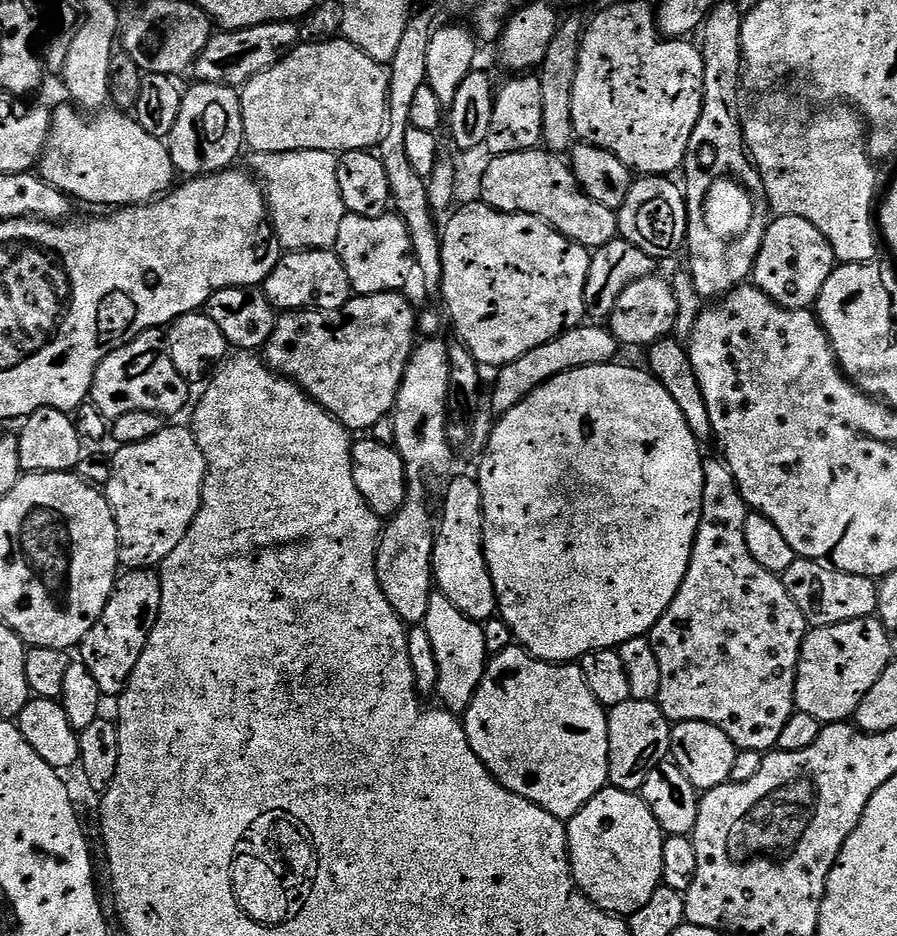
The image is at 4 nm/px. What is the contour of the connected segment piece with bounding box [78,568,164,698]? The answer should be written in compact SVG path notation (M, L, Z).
M138 568L125 571L117 579L106 610L102 610L102 618L78 645L79 663L84 664L94 682L98 682L101 697L123 697L124 688L132 683L134 670L140 667L142 654L148 651L148 639L156 629L156 619L163 607L164 581L159 571Z

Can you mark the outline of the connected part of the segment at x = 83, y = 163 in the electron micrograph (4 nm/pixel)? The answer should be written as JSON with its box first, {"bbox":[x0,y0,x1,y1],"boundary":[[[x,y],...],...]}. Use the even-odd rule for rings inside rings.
{"bbox":[38,107,174,206],"boundary":[[[67,107],[52,112],[52,131],[38,165],[40,179],[73,201],[112,204],[108,206],[147,204],[173,187],[174,169],[167,143],[146,134],[129,113],[100,110],[87,120],[75,107]]]}

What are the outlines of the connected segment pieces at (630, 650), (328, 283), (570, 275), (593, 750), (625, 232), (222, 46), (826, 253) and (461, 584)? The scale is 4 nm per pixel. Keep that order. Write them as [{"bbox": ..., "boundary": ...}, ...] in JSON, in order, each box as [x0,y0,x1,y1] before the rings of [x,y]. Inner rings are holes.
[{"bbox":[618,459,810,754],"boundary":[[[705,459],[702,518],[698,526],[696,541],[692,547],[692,557],[690,558],[690,566],[686,570],[686,578],[674,598],[674,602],[670,602],[670,606],[662,614],[662,618],[658,618],[658,622],[652,627],[650,639],[643,636],[630,638],[630,642],[621,644],[618,651],[622,658],[622,667],[626,669],[630,681],[630,694],[633,700],[655,700],[669,722],[682,720],[710,722],[710,726],[718,726],[718,730],[722,730],[722,734],[726,734],[726,738],[735,742],[737,749],[767,754],[776,748],[778,737],[782,734],[786,722],[791,718],[796,708],[796,671],[800,661],[802,642],[810,631],[810,625],[802,618],[802,610],[798,610],[798,606],[794,606],[794,598],[790,598],[790,594],[786,594],[783,579],[779,575],[771,573],[770,570],[764,569],[751,557],[744,533],[749,513],[748,503],[744,501],[738,490],[738,482],[723,459]]]},{"bbox":[262,248,354,312],"boundary":[[[322,248],[281,255],[272,273],[264,279],[262,290],[267,294],[268,301],[276,309],[284,312],[301,310],[339,312],[354,295],[350,278],[346,278],[346,266],[342,266],[335,251]]]},{"bbox":[440,202,592,370],"boundary":[[[483,202],[475,203],[457,207],[447,217],[448,225],[443,225],[440,242],[444,271],[442,297],[460,335],[459,343],[468,349],[477,364],[489,364],[492,370],[499,370],[534,350],[534,346],[542,346],[572,328],[581,327],[583,320],[580,319],[586,316],[584,295],[592,252],[536,216],[500,212]]]},{"bbox":[462,646,608,821],"boundary":[[[511,646],[489,659],[484,667],[482,682],[470,702],[470,706],[462,714],[462,731],[468,739],[468,746],[474,750],[477,761],[483,764],[485,772],[492,775],[493,780],[500,783],[501,788],[514,796],[520,796],[529,804],[538,806],[540,811],[554,814],[556,820],[569,821],[594,794],[598,794],[608,784],[608,712],[590,694],[590,686],[586,686],[586,678],[582,674],[579,663],[552,664],[548,660],[540,660],[531,656],[524,648]]]},{"bbox":[618,176,688,262],"boundary":[[[640,176],[633,179],[630,186],[630,194],[626,194],[626,202],[618,209],[618,219],[620,221],[619,235],[628,240],[638,250],[650,254],[657,262],[668,260],[676,251],[685,247],[688,238],[688,202],[684,198],[683,187],[676,184],[668,176]]]},{"bbox":[191,20,301,90],"boundary":[[[281,20],[274,24],[217,31],[192,63],[191,75],[196,75],[195,79],[201,84],[217,84],[239,90],[246,82],[250,82],[250,78],[270,70],[270,66],[286,58],[286,54],[290,54],[301,43],[300,26],[291,20]]]},{"bbox":[751,216,837,309],"boundary":[[[776,216],[764,232],[751,279],[774,303],[784,308],[811,309],[837,264],[834,250],[818,226],[810,226],[806,218]]]},{"bbox":[432,476,497,622],"boundary":[[[456,476],[448,484],[448,489],[444,492],[444,505],[440,508],[441,516],[438,516],[436,524],[436,541],[432,547],[432,574],[435,587],[466,618],[477,622],[485,622],[493,619],[497,615],[496,591],[494,582],[490,578],[488,563],[484,557],[484,511],[482,510],[482,490],[479,479],[468,476]]]}]

